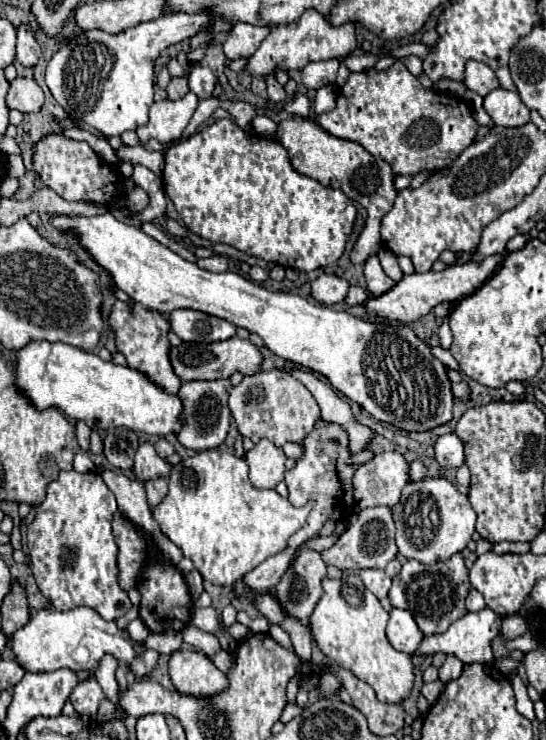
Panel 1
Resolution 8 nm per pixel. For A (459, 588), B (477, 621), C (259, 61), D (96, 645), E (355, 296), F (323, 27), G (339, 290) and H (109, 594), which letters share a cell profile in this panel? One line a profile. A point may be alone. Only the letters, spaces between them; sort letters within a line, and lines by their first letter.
A
B
C F
D
E
G
H

